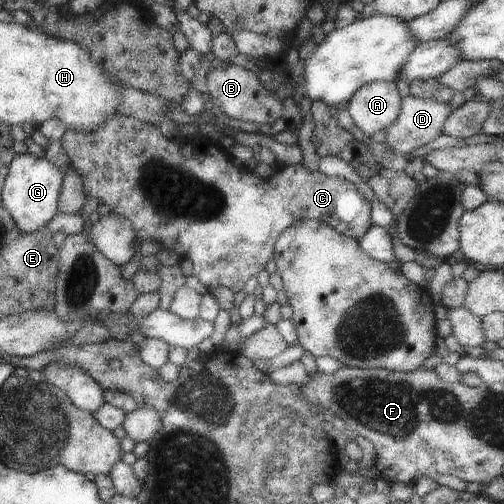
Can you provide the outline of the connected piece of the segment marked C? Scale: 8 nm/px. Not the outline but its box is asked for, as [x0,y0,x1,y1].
[59,114,372,293]

